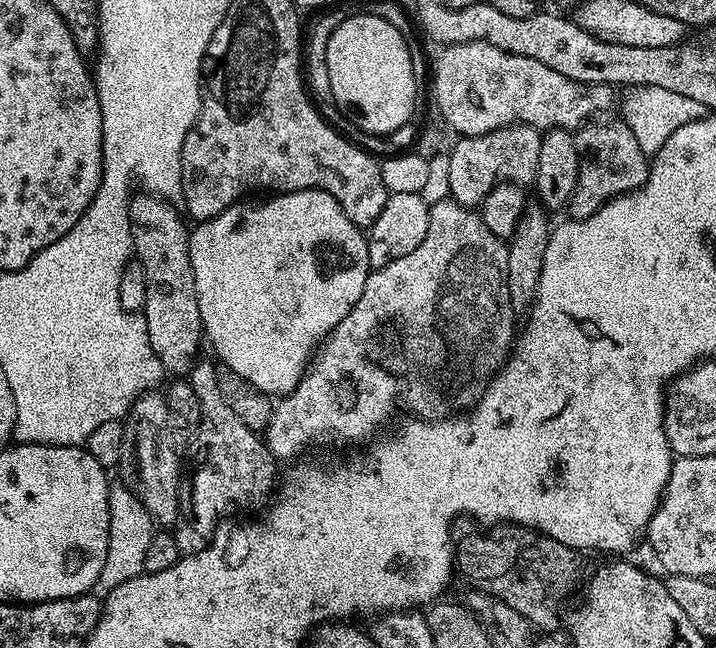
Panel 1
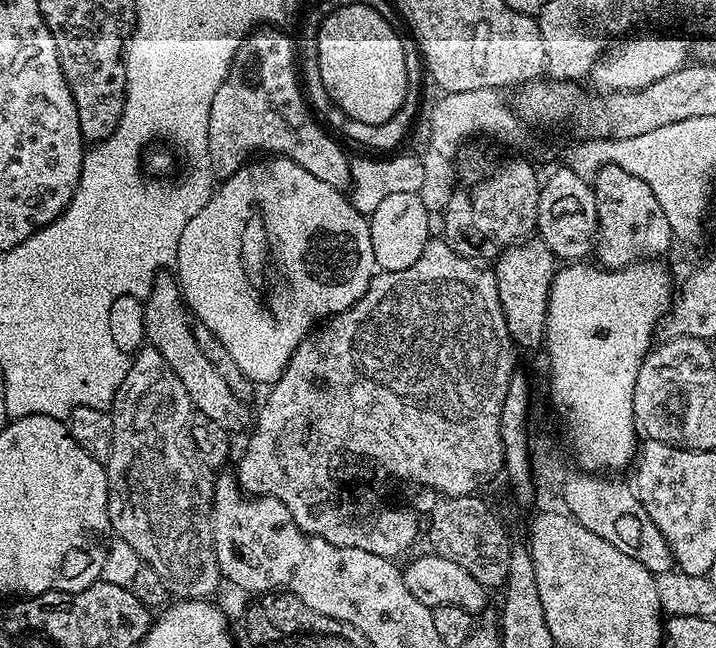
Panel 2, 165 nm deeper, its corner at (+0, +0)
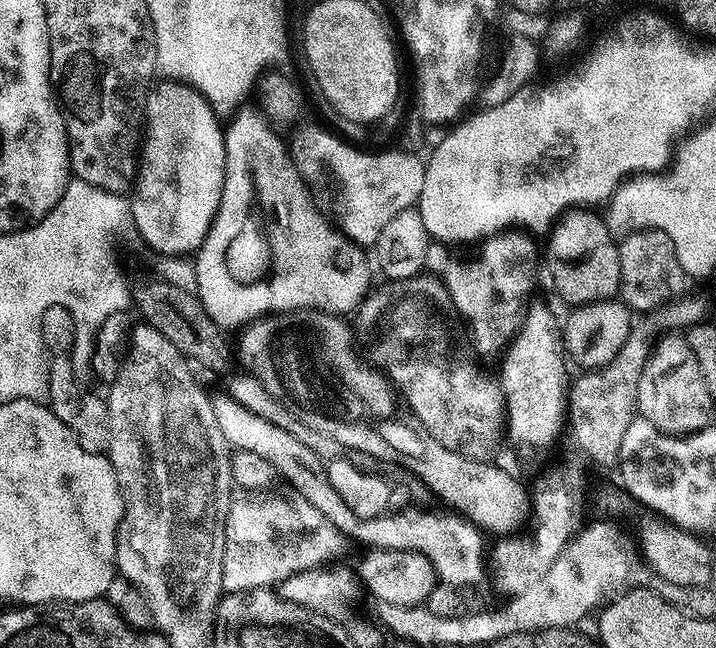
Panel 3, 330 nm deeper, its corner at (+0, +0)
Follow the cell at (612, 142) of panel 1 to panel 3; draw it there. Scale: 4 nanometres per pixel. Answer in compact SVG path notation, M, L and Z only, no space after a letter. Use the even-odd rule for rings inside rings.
M656 228L629 232L619 241L618 247L620 249L619 295L633 313L651 314L685 295L686 277L678 262L678 254L674 254L674 242L670 242L670 238L666 238L664 232Z

